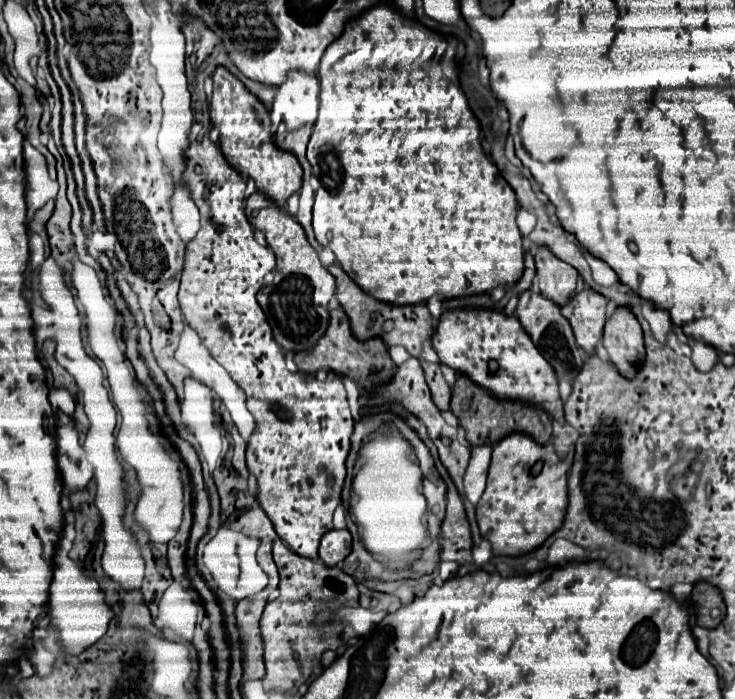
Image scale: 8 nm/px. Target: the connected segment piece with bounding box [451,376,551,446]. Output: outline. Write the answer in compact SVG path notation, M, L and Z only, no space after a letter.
M457 376L453 398L451 398L451 412L457 416L459 424L465 428L465 438L471 446L483 444L497 444L509 434L527 434L539 444L547 444L551 438L551 418L537 406L527 406L521 402L507 402L493 398L487 390L473 384L465 376Z

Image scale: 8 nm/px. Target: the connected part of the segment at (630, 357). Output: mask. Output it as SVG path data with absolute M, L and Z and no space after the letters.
M617 308L605 324L603 346L611 364L625 378L633 378L639 372L639 364L645 360L643 330L629 308Z

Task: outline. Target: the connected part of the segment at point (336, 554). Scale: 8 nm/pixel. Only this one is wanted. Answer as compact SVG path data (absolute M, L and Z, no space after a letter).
M331 530L327 536L323 536L319 546L319 558L325 562L325 566L333 568L341 564L351 552L351 534L349 530Z

